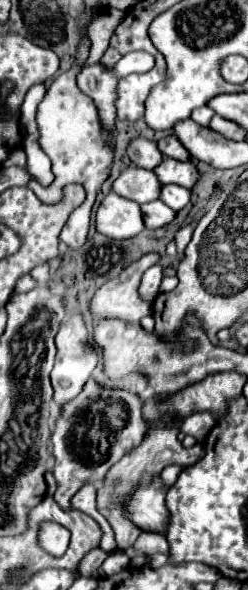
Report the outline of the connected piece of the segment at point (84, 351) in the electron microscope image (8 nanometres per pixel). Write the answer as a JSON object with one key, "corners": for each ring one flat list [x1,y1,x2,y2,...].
{"corners":[[73,313,71,317,67,317,67,321,61,325,57,337,55,337,55,345,57,345,57,355,55,355,55,367,51,371,51,385,55,391,55,403,61,407,63,403,67,403,69,399,77,397,77,391,83,389,85,381,91,377,93,369,99,365,101,355,99,351,87,341,87,327,83,321,81,313]]}

